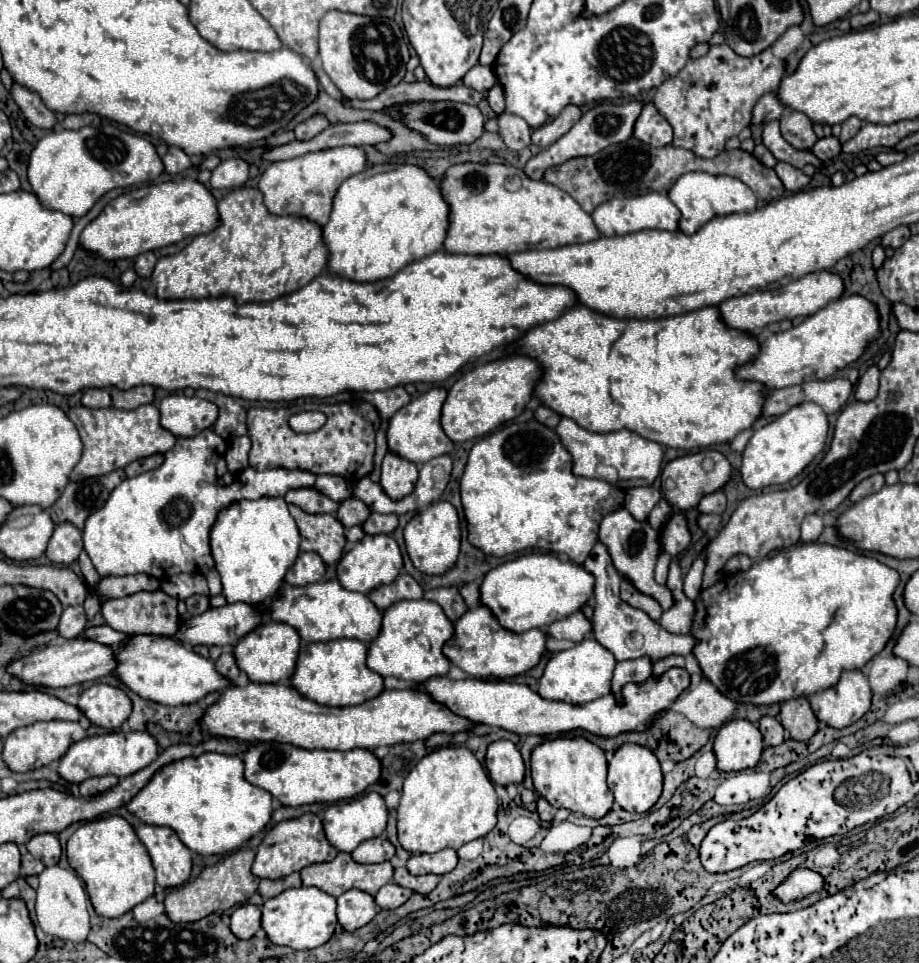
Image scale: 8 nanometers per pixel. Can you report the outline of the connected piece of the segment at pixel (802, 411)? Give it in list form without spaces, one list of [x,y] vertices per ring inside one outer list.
[[[800,403],[794,405],[784,415],[776,417],[772,423],[754,431],[742,453],[740,475],[746,487],[762,489],[768,485],[782,485],[794,479],[822,449],[828,435],[828,419],[820,405]]]

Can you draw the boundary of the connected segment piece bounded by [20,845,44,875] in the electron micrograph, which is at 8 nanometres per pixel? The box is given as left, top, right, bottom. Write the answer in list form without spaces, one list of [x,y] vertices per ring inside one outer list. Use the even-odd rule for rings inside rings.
[[[20,845],[20,853],[22,853],[22,871],[24,871],[24,875],[38,875],[44,869],[44,863],[38,861],[36,857],[32,857],[24,845]]]

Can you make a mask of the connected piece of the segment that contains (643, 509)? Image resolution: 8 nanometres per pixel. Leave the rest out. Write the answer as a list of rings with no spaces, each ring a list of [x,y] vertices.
[[[632,487],[626,491],[624,507],[630,511],[630,515],[636,521],[646,521],[654,505],[660,501],[662,493],[654,487]]]

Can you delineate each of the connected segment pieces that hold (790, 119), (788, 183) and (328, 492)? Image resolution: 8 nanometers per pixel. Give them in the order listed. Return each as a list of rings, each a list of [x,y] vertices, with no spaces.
[[[788,111],[780,119],[780,131],[794,149],[810,149],[818,139],[812,131],[812,121],[798,111]]]
[[[778,161],[774,171],[776,171],[776,175],[780,175],[780,181],[784,183],[784,187],[788,191],[798,191],[798,189],[802,189],[804,185],[810,183],[810,177],[806,177],[800,169],[796,169],[796,167],[792,167],[784,161]]]
[[[320,475],[314,487],[332,501],[344,501],[352,495],[352,485],[340,475]]]

